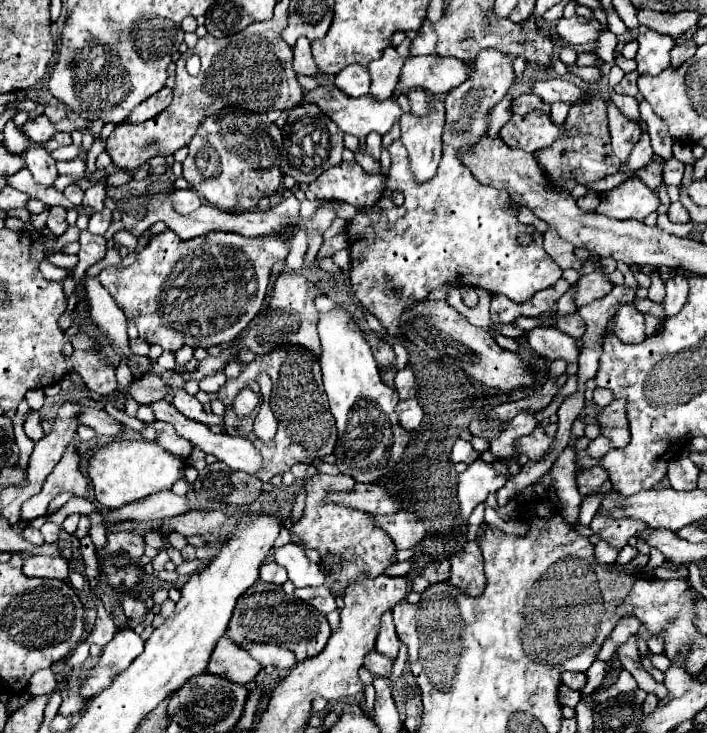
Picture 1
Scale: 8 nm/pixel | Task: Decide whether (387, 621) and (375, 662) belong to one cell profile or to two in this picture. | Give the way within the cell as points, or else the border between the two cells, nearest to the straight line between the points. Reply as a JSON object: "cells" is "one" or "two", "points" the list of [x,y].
{"cells":"two","points":[[375,650],[379,653],[382,653],[385,657],[394,660]]}

